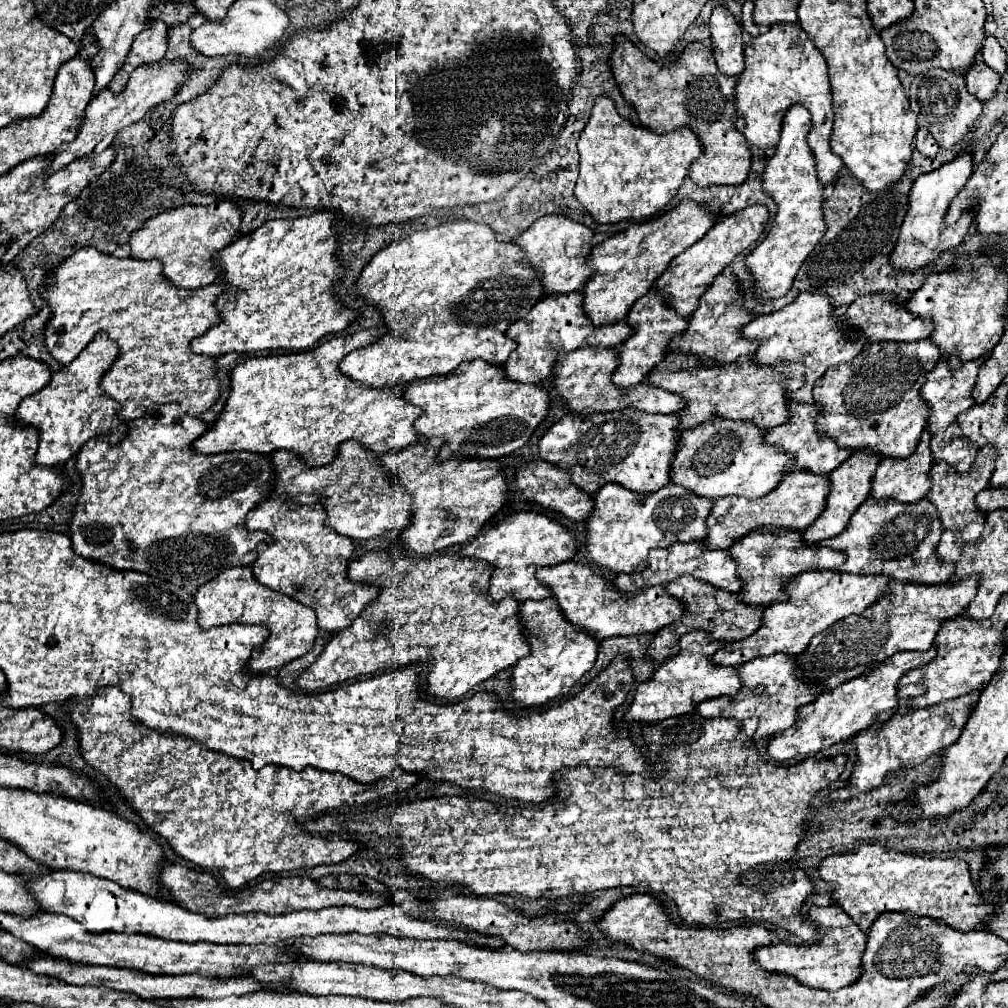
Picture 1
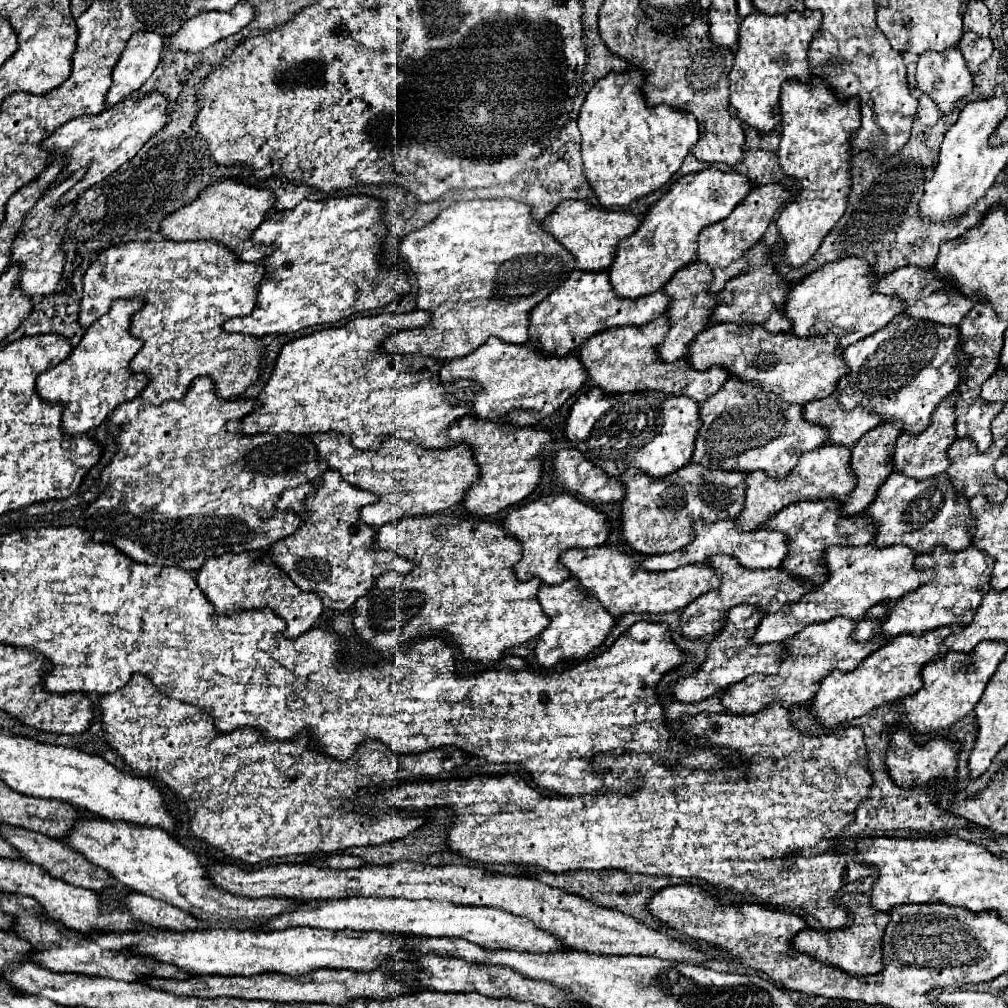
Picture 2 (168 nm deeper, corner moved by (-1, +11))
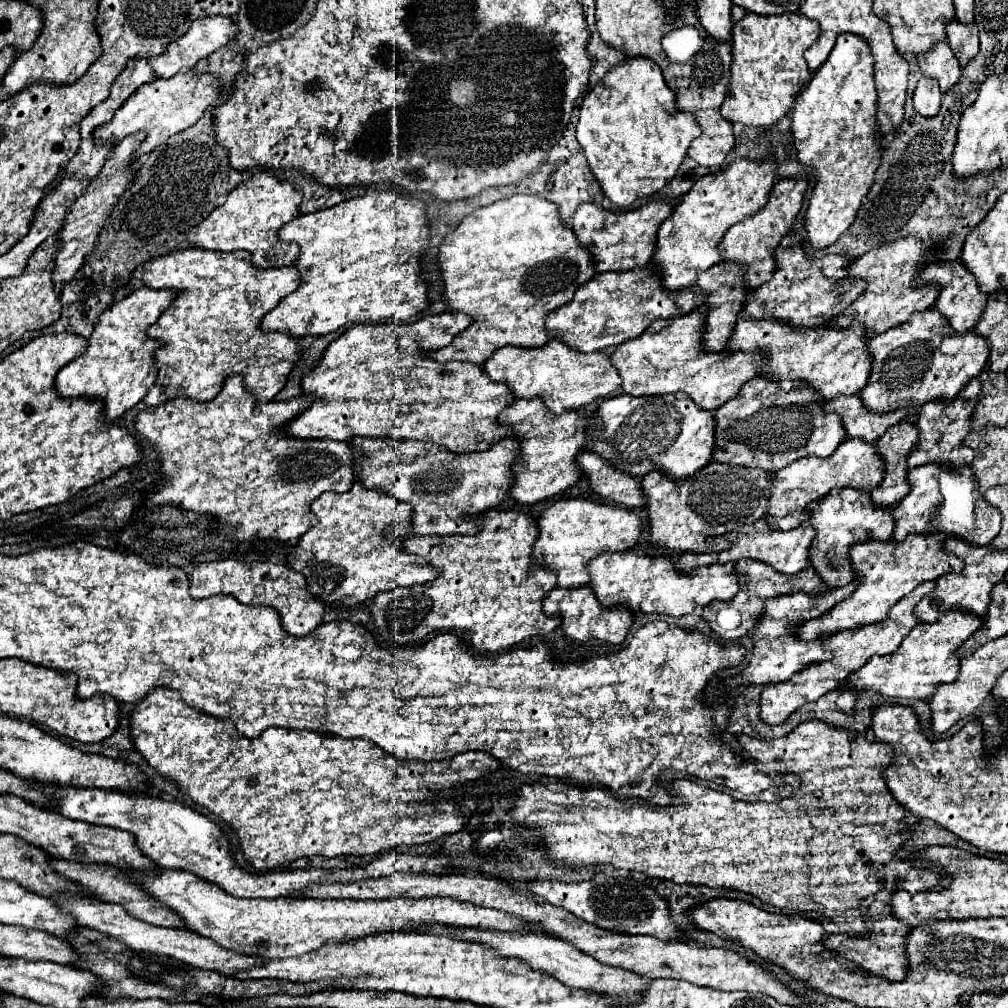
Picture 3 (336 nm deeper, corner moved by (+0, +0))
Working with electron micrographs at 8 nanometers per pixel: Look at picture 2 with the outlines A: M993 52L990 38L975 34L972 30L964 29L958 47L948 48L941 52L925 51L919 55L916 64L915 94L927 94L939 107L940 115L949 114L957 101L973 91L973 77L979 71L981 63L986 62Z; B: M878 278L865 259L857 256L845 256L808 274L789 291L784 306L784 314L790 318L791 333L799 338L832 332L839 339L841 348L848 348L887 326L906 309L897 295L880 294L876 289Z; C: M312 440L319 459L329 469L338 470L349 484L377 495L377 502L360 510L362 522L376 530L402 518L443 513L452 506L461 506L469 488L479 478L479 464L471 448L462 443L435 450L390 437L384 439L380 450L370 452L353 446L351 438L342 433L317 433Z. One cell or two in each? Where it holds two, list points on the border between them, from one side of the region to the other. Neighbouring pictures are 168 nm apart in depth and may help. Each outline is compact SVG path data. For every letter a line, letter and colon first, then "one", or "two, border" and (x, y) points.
A: two, border (958, 47), (957, 49), (971, 75)
B: one
C: one

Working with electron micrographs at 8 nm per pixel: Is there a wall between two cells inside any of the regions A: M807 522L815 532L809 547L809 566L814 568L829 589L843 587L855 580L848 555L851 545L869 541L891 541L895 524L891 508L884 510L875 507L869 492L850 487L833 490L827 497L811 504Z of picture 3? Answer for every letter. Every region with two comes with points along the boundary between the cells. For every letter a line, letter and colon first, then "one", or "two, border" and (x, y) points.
A: one

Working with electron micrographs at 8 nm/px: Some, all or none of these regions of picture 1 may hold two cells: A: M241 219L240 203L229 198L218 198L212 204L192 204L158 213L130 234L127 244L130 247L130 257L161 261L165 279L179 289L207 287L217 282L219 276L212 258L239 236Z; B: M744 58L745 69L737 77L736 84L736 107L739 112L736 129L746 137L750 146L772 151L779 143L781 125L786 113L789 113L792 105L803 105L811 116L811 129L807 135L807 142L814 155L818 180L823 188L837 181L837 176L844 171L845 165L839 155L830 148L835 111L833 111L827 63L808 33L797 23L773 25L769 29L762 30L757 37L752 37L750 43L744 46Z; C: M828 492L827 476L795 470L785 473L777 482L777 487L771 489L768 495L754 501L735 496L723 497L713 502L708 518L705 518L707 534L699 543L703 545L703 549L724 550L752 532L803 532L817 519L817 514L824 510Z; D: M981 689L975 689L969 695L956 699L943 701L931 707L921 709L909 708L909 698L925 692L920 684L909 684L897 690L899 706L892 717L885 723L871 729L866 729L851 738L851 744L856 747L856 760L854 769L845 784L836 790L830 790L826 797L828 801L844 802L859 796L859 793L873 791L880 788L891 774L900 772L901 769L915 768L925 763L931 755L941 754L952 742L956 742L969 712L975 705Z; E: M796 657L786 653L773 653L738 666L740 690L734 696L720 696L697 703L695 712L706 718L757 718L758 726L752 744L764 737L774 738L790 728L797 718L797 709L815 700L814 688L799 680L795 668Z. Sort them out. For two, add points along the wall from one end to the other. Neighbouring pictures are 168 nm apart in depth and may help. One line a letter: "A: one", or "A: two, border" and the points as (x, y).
A: one
B: one
C: one
D: one
E: one

